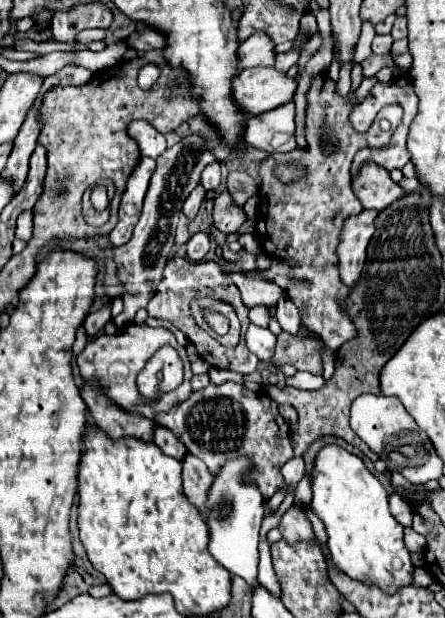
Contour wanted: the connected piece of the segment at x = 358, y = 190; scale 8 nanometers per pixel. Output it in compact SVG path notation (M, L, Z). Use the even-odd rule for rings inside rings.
M366 163L364 167L360 167L360 171L352 177L352 191L360 199L364 209L376 211L382 211L384 207L406 195L406 191L390 179L388 171L376 163Z

